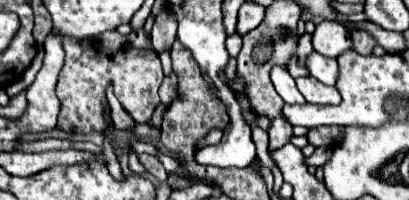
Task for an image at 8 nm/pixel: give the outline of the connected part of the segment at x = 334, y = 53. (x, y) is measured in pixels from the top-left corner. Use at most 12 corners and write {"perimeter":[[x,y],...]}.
{"perimeter":[[322,20],[312,46],[322,56],[338,58],[350,48],[342,24]]}

